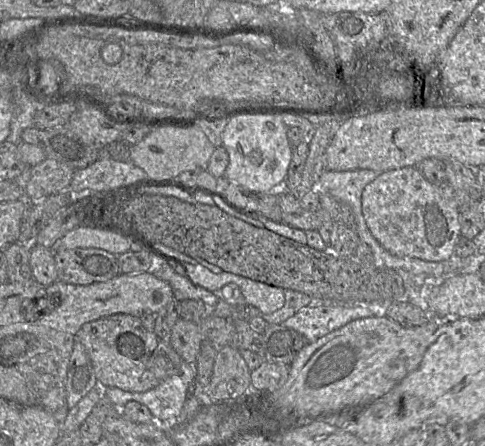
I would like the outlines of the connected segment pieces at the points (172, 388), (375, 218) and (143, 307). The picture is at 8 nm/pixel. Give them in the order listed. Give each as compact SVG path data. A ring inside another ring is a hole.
M182 362L180 371L157 387L145 392L128 392L116 387L102 387L102 396L115 407L122 409L128 402L136 401L146 406L152 413L154 420L162 426L174 426L181 419L181 412L188 396L190 385L195 378L195 364Z
M415 166L380 172L361 195L362 214L373 237L390 253L426 261L447 260L460 237L459 209Z
M150 271L120 274L108 281L88 285L76 285L56 280L46 287L46 293L58 297L56 307L49 312L40 314L34 321L72 335L75 335L83 324L116 313L136 317L144 312L157 314L162 309L166 309L168 303L174 298L170 285Z

